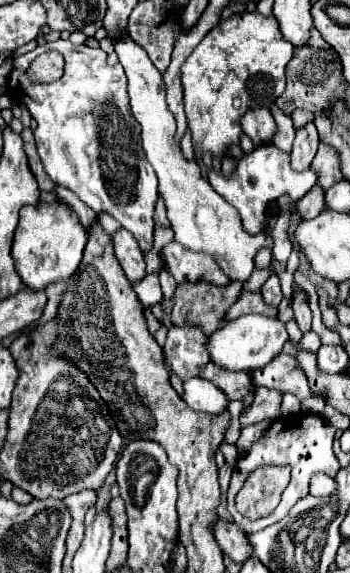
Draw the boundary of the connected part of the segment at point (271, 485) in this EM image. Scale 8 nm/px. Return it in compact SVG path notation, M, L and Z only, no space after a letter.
M288 466L256 468L236 494L236 508L242 516L258 520L268 516L280 502L280 496L290 482Z

